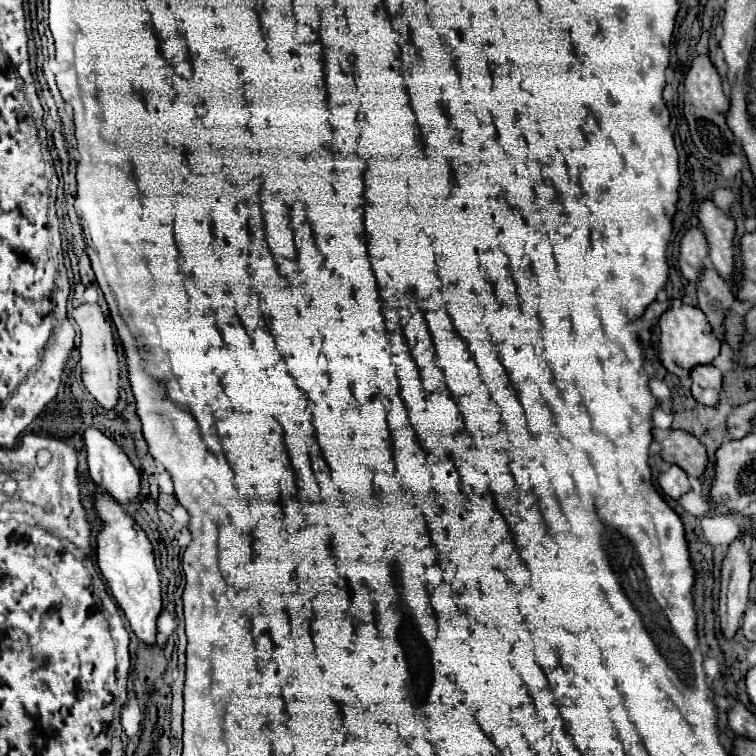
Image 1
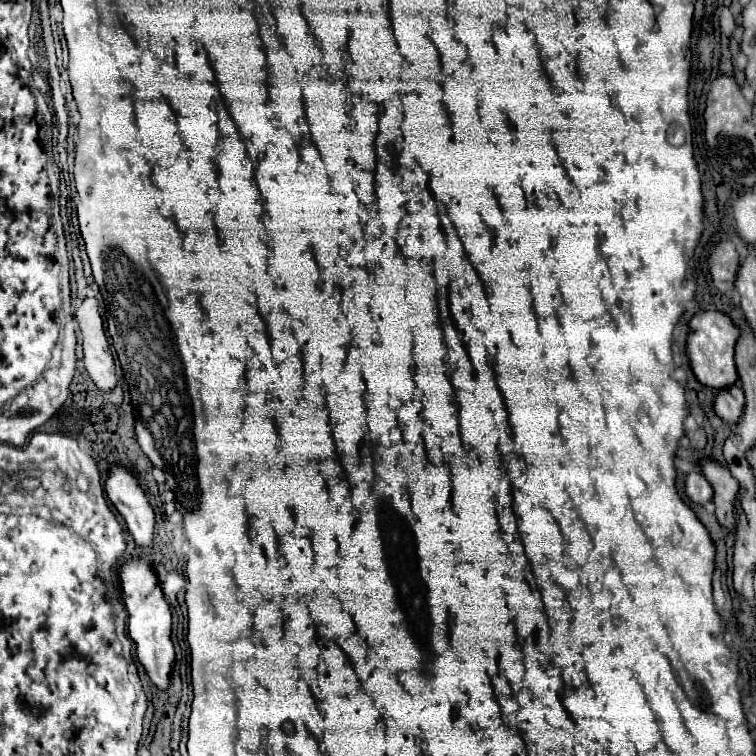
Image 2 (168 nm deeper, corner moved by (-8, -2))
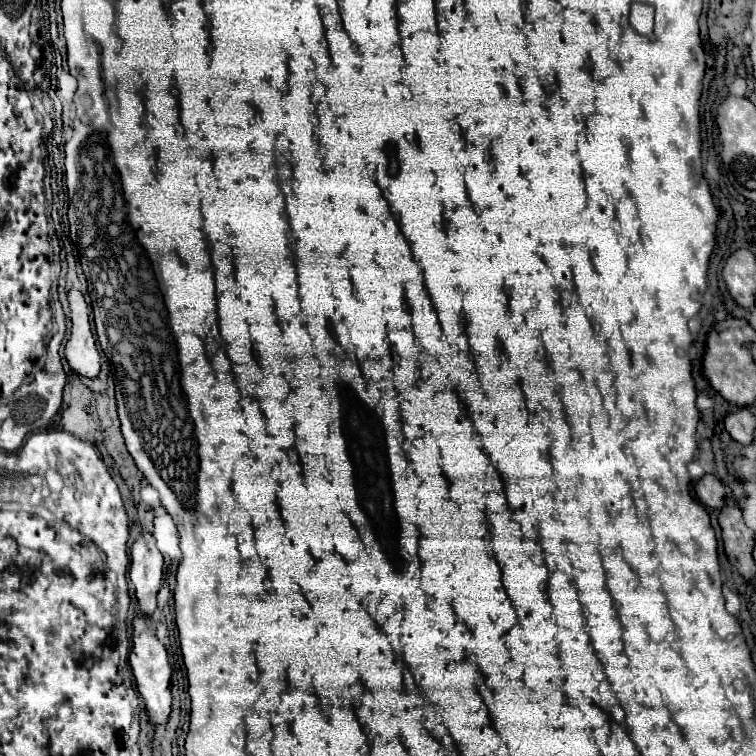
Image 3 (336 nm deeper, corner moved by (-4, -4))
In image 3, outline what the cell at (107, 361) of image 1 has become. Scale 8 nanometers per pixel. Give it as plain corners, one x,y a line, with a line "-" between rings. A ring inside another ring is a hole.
76,288
68,292
68,304
72,328
64,348
64,356
76,374
94,378
100,372
100,354
96,350
96,342
88,320
88,304

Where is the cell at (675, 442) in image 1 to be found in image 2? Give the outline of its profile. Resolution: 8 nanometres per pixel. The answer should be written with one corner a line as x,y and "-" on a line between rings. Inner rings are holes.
712,458
700,460
700,474
712,484
714,488
714,506
718,522
730,530
734,530
734,498
738,494
738,482
730,474
728,468
720,466

